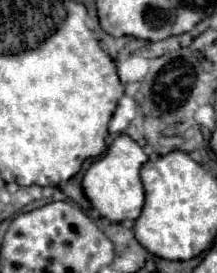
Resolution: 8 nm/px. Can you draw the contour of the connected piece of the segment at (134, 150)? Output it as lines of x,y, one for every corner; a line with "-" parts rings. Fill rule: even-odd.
119,135
107,149
105,155
95,159
91,167
87,169
83,177
83,191
89,197
91,205
109,221
121,223
125,219
137,219
141,209
143,209
143,185
139,179
139,171
147,163
145,151
129,137
129,135

